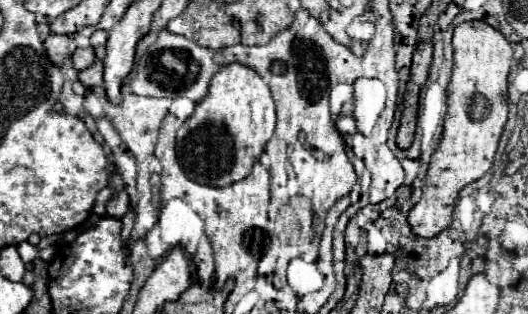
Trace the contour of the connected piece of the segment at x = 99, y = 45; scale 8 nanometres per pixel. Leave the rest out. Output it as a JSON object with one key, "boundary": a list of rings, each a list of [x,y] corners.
{"boundary":[[[95,31],[89,39],[91,39],[91,47],[95,49],[97,59],[105,59],[105,41],[107,41],[107,33],[105,33],[105,31]]]}

